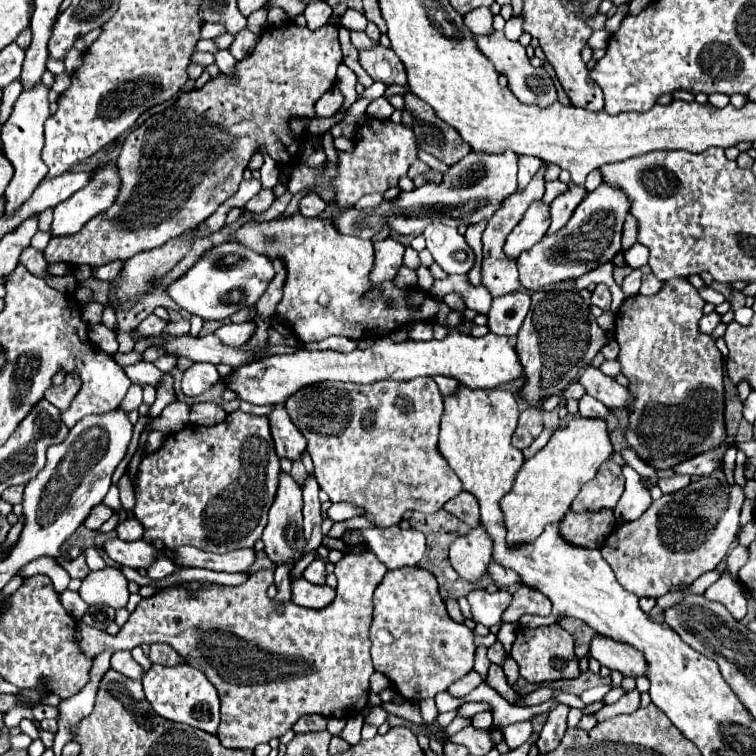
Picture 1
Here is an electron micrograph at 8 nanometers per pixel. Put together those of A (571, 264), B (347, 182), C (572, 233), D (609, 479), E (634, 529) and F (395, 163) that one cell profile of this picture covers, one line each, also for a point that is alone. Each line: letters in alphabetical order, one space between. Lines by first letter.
A C
B F
D
E

